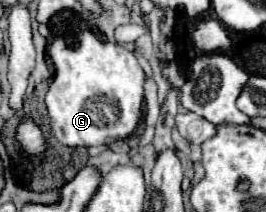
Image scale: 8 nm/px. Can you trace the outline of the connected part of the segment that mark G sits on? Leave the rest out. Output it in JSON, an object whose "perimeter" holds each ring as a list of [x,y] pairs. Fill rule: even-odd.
{"perimeter":[[[74,16],[68,18],[64,26],[70,34],[56,34],[48,50],[56,74],[46,94],[46,108],[56,140],[66,146],[88,148],[108,146],[116,140],[128,138],[142,116],[142,66],[130,48],[114,42],[100,42],[92,32],[76,30],[78,20]],[[114,72],[118,72],[118,80],[114,78]]]}

